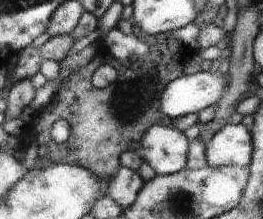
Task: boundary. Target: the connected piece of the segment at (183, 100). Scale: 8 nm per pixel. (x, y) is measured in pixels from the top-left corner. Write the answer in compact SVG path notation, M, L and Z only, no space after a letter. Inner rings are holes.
M201 70L171 80L163 89L160 108L165 117L177 119L215 105L224 94L224 76Z

